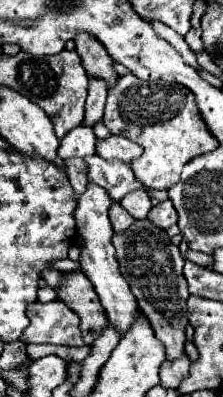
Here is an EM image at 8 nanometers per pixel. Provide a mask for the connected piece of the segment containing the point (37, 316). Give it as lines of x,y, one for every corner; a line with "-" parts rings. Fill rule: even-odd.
60,299
50,303
34,301
26,307
30,325
20,335
22,343
52,343
52,345
70,345
82,347
80,319
68,309

